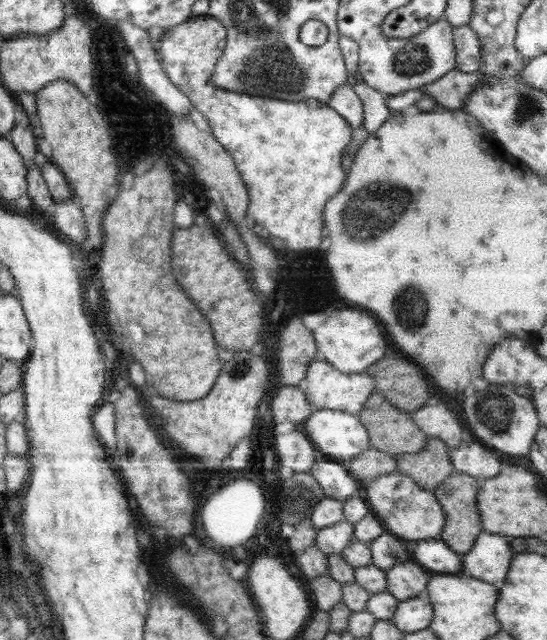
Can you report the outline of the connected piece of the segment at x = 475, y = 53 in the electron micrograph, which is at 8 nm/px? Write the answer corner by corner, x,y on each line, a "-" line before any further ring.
459,26
452,30
456,48
456,68
466,73
478,70
482,63
482,46
472,28

